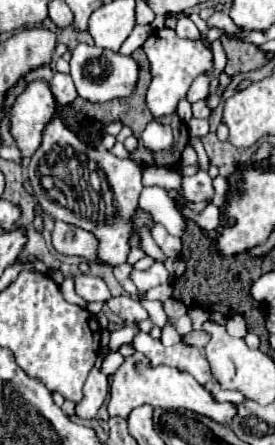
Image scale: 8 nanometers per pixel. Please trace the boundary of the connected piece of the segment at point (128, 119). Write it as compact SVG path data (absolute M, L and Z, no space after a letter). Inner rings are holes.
M136 49L132 53L132 57L140 63L140 79L136 85L136 91L126 97L126 99L114 99L114 101L106 101L106 103L90 103L84 99L76 99L72 103L72 107L76 111L82 111L90 117L94 117L100 123L112 123L112 121L122 121L124 125L128 125L136 137L142 135L144 127L154 119L150 109L146 107L146 89L150 85L150 63L148 57L144 53L144 49Z

